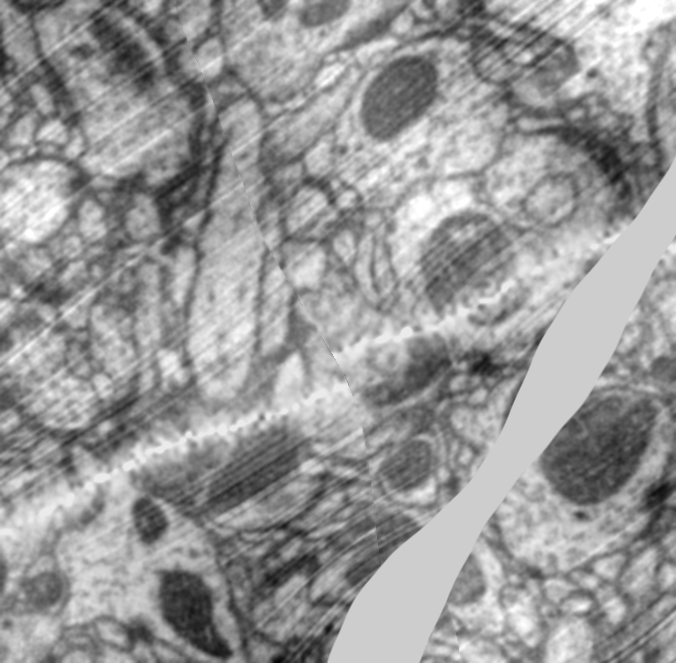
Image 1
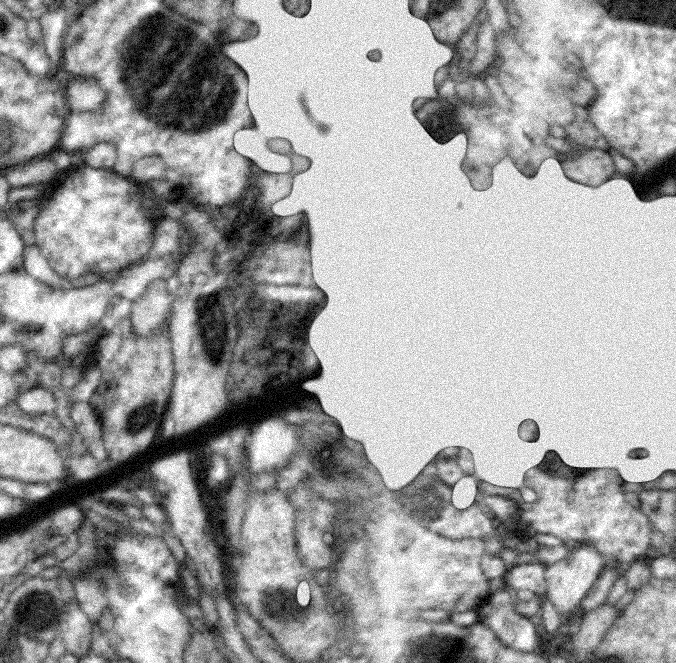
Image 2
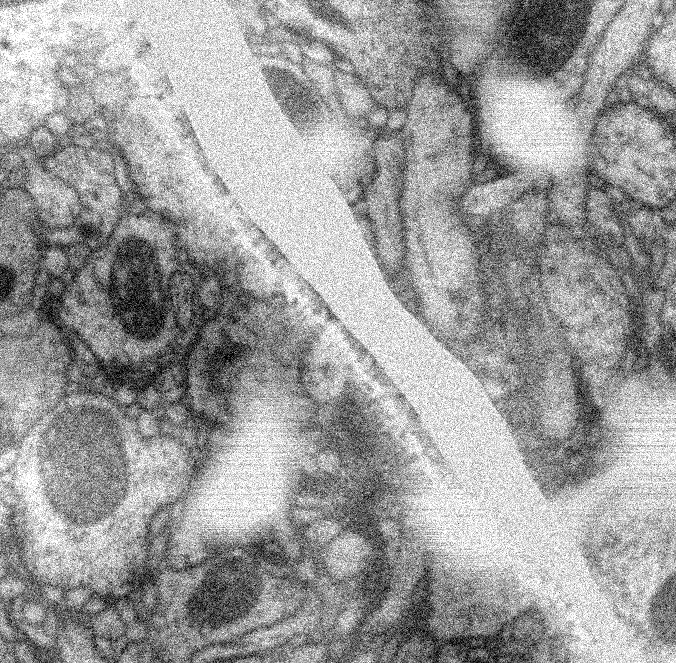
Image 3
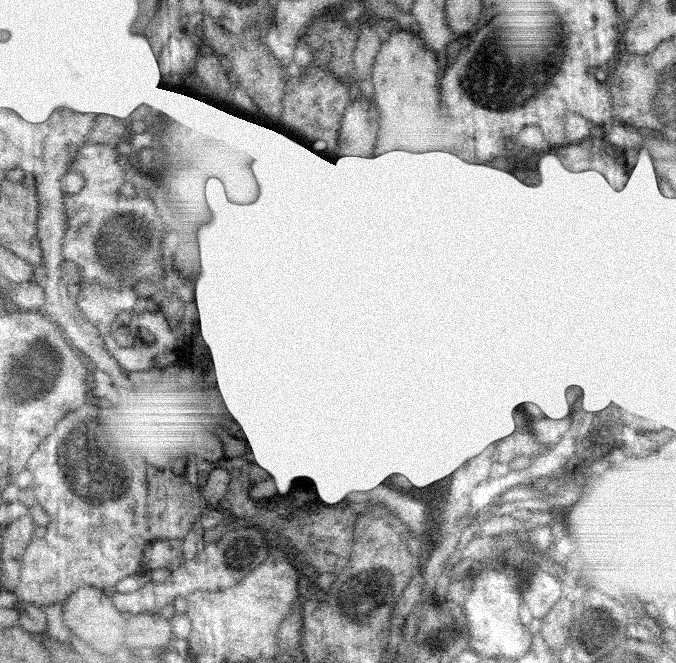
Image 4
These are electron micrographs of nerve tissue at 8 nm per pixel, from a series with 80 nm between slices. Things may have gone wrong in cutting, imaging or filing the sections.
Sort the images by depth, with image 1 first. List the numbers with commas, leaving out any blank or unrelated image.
1, 3, 2, 4

